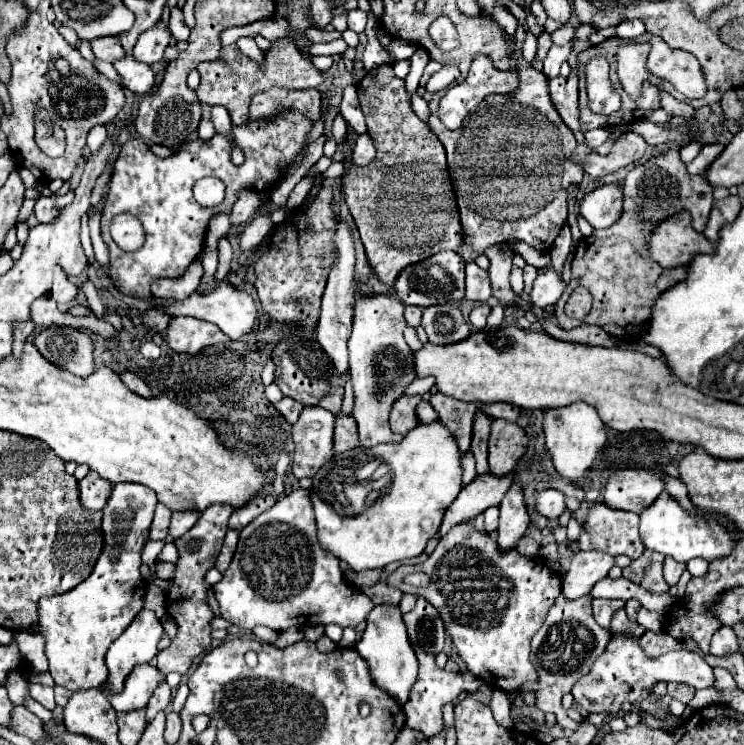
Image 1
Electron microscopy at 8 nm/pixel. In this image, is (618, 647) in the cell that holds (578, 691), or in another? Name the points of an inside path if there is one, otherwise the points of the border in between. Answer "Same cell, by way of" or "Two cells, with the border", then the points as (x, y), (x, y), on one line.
Same cell, by way of (578, 690), (605, 688), (607, 676)

